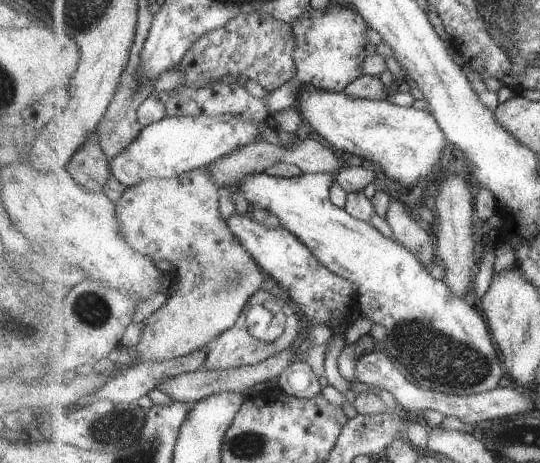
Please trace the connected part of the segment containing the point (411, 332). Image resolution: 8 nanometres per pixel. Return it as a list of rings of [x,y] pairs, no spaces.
[[[257,172],[257,174],[249,176],[249,178],[245,178],[245,182],[237,182],[237,184],[227,186],[225,189],[218,189],[220,196],[227,196],[233,204],[236,195],[241,194],[241,196],[243,195],[243,198],[245,198],[245,200],[247,200],[250,204],[249,210],[269,210],[271,214],[275,214],[275,216],[281,220],[283,228],[286,228],[289,232],[293,232],[297,238],[300,238],[301,242],[303,242],[303,244],[305,244],[305,246],[307,246],[307,248],[315,254],[315,258],[318,258],[319,262],[321,262],[323,266],[326,266],[335,274],[354,282],[360,295],[359,303],[361,315],[368,317],[371,322],[381,324],[386,328],[385,351],[399,363],[402,369],[408,373],[408,376],[412,379],[412,381],[419,384],[419,386],[423,386],[423,388],[427,388],[427,390],[433,390],[435,392],[445,394],[457,394],[459,396],[481,394],[497,388],[499,386],[499,382],[501,382],[501,378],[503,378],[503,376],[507,376],[508,370],[505,368],[500,350],[498,349],[494,338],[491,336],[491,331],[489,330],[489,325],[487,324],[485,315],[472,306],[471,299],[457,298],[457,294],[455,294],[455,292],[453,292],[453,290],[451,290],[445,282],[441,282],[437,271],[427,270],[425,266],[423,266],[423,262],[421,262],[421,260],[419,260],[413,252],[409,252],[403,244],[395,242],[393,237],[387,238],[387,236],[385,236],[383,232],[379,232],[373,224],[360,221],[358,218],[353,218],[353,216],[351,216],[345,208],[337,208],[337,206],[331,202],[331,184],[333,184],[333,182],[335,182],[335,175],[333,174],[303,173],[303,176],[299,176],[299,178],[282,179],[271,176],[266,172]]]

